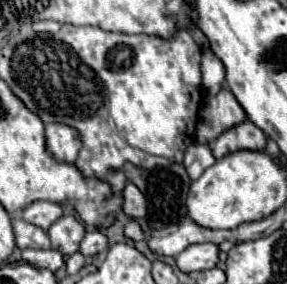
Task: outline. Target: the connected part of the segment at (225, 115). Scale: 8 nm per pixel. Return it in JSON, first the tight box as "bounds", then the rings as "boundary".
{"bounds":[197,87,247,143],"boundary":[[[223,87],[217,95],[205,99],[201,121],[197,125],[197,143],[213,143],[223,131],[243,123],[245,119],[247,115],[235,95]]]}

